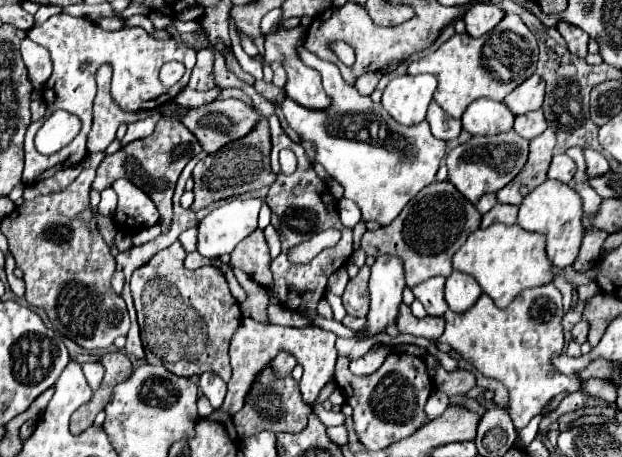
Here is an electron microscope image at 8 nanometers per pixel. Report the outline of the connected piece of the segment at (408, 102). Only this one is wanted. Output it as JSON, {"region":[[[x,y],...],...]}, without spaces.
{"region":[[[403,75],[389,81],[381,105],[401,125],[417,125],[433,99],[437,81],[433,75]]]}

